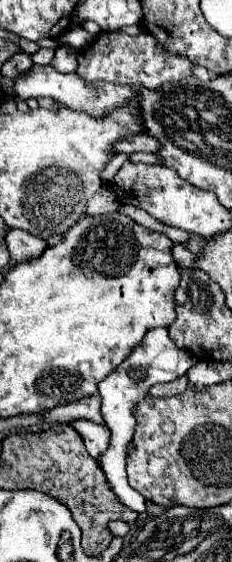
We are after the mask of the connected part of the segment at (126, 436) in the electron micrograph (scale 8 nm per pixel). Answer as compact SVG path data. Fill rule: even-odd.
M152 328L146 332L144 340L134 348L134 352L124 360L122 366L112 370L100 384L98 392L102 396L102 418L110 430L110 446L108 452L104 452L104 458L100 458L100 466L108 478L108 484L116 492L122 504L126 504L134 512L144 512L146 510L146 500L142 494L138 494L134 488L130 488L126 480L126 446L132 442L132 432L134 432L134 414L132 408L136 402L144 400L148 396L150 386L158 382L172 382L180 376L184 376L192 366L196 364L196 356L192 356L188 350L178 348L170 338L168 338L168 328Z

